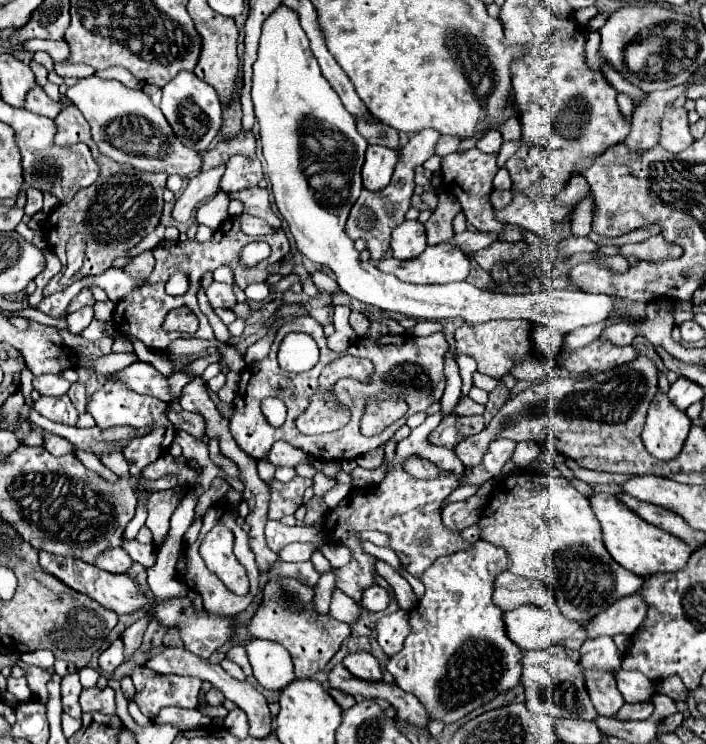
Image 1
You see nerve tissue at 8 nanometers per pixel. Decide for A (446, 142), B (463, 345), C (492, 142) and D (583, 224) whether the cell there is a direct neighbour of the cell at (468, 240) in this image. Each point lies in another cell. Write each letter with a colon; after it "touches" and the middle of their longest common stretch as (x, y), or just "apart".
A: apart
B: apart
C: apart
D: apart

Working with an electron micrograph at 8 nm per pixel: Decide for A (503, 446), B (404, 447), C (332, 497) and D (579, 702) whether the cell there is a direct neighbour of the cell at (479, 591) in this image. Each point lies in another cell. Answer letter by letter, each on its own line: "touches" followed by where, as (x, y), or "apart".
A: apart
B: touches (446, 555)
C: apart
D: touches (522, 666)

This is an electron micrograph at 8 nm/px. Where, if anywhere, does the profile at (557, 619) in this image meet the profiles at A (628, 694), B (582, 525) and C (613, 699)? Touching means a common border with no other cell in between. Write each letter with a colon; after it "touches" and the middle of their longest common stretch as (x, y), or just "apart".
A: apart
B: touches (566, 615)
C: apart

